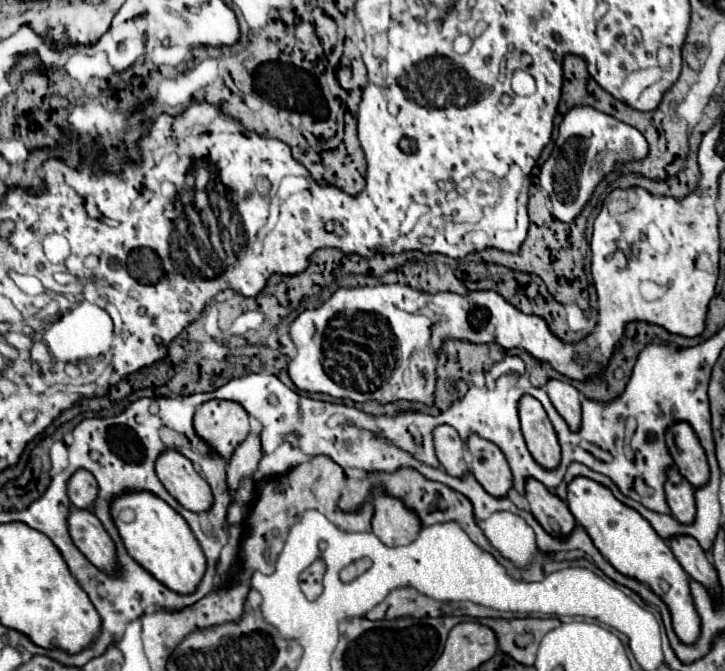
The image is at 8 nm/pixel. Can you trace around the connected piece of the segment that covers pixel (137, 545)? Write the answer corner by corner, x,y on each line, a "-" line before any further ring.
131,492
113,500
111,514
127,552
151,576
177,594
193,594
197,590
207,568
205,554
189,524
169,504
149,492

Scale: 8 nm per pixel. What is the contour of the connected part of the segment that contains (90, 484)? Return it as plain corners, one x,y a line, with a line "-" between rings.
77,470
69,480
67,494
69,494
69,500
75,508
93,510
93,502
99,494
99,484
97,484
97,480
93,478
91,472

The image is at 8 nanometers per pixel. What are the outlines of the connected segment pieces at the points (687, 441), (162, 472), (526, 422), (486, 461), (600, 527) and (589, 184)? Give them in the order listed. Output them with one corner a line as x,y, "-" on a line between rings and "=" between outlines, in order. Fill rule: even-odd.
685,422
675,424
667,438
667,446
675,460
679,474
693,488
701,488
709,482
709,464
707,464
705,450
701,448
701,444
689,424
685,424
=
165,452
155,462
157,476
167,492
191,512
207,512
213,506
209,484
193,470
193,464
179,452
=
523,396
519,402
519,418
527,448
535,462
545,470
555,470
561,462
561,448
543,406
535,398
=
477,434
469,436
467,448
473,454
469,472
483,486
483,490
493,498
507,498
513,488
513,476
503,452
493,442
481,440
=
575,478
569,484
567,506
571,514
575,516
577,524
591,536
595,548
617,572
647,584
667,604
677,638
683,644
695,644
701,634
701,618
693,604
689,576
681,568
677,558
673,556
669,544
657,536
651,524
633,508
627,508
625,504
621,504
611,494
611,490
587,478
-
665,584
667,584
667,590
665,590
=
589,106
571,108
559,126
555,148
539,174
541,186
549,192
555,218
559,218
565,224
571,224
587,206
599,182
607,174
611,174
617,164
643,160
647,154
649,144
639,130
615,118
609,118
607,114
597,112

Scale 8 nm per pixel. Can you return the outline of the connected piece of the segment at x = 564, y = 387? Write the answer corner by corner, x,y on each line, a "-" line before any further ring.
551,380
545,386
545,392
551,400
551,404
555,406
555,410
559,412
559,416
567,422
571,432
579,432
581,428
581,396
579,392
561,380

